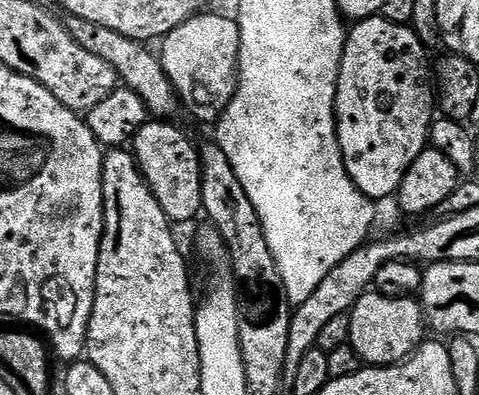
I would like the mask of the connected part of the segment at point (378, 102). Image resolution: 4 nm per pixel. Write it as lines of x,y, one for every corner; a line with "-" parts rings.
373,17
371,19
361,19
355,24
356,27
347,32
344,40
344,56
342,57
342,65
340,66
340,76
338,77
338,85
336,86
336,136
340,142
342,149
342,157
346,169
350,173
350,177
354,181
354,185
358,185
358,189
367,199
373,201
381,201
387,195
395,196
401,185
404,183
406,173
410,169
410,165
414,165
414,161
429,146
430,128
434,118
434,108
437,106
438,100
434,94
434,67
428,63
429,48
425,47
421,39
412,30
411,26
395,23
392,19
380,19
384,17

